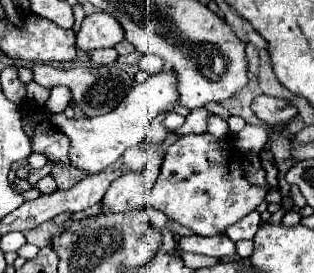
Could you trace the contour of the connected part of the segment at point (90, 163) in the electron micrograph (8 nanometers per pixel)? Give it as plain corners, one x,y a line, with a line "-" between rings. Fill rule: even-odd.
164,70
158,76
148,76
146,82
134,84
126,98
108,114
94,118
68,120
64,114
54,114
54,126
62,128
70,138
70,164
84,174
98,174
112,166
128,146
140,144
148,136
148,128
160,110
170,110
178,98
176,76
172,70

